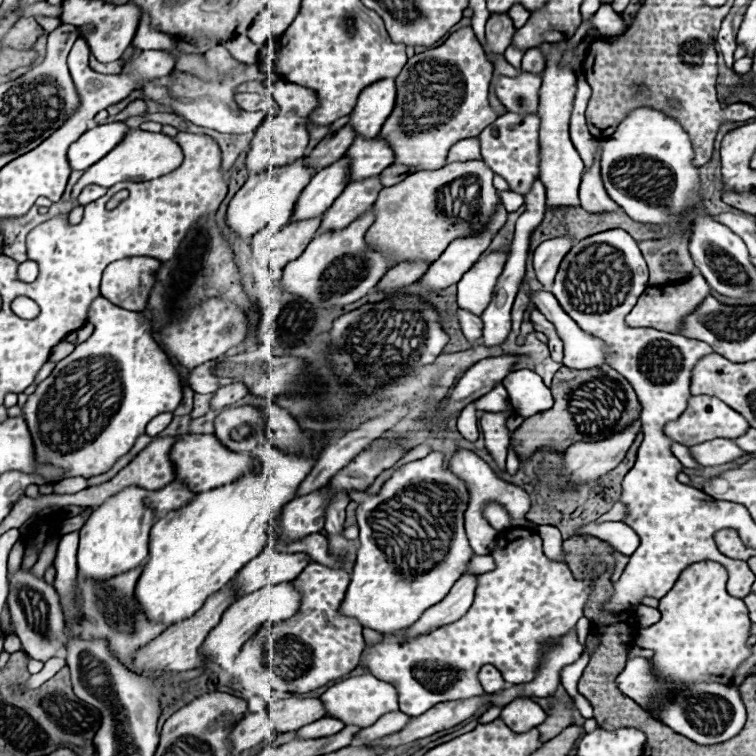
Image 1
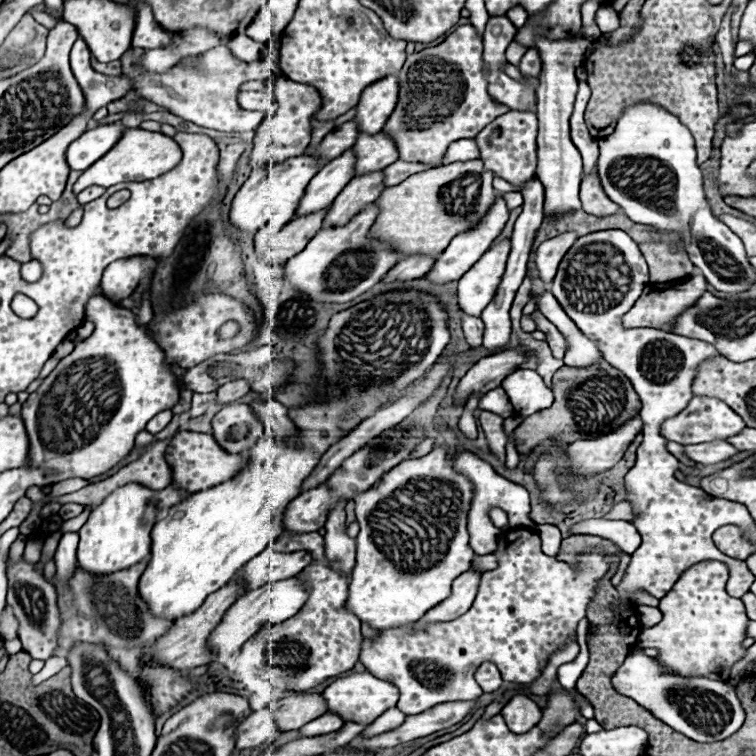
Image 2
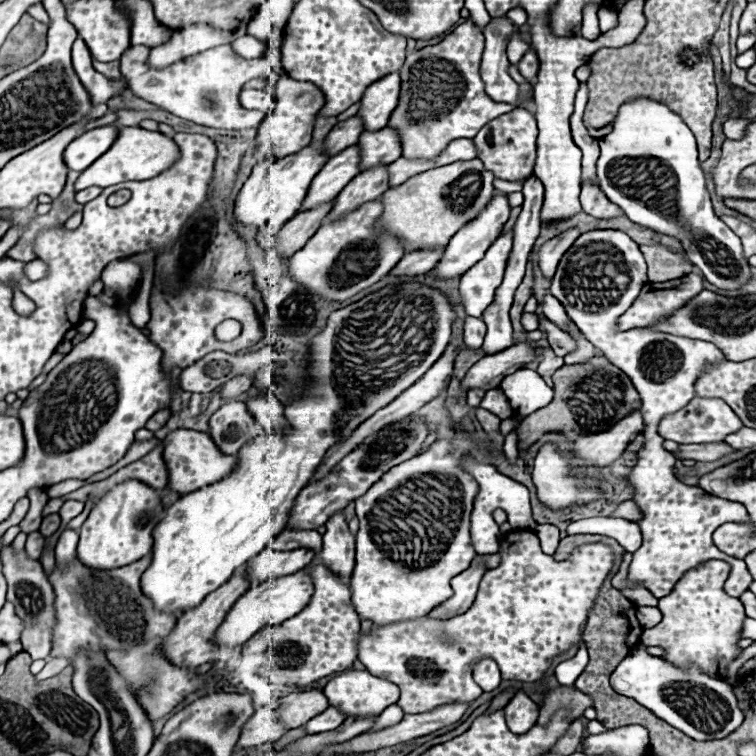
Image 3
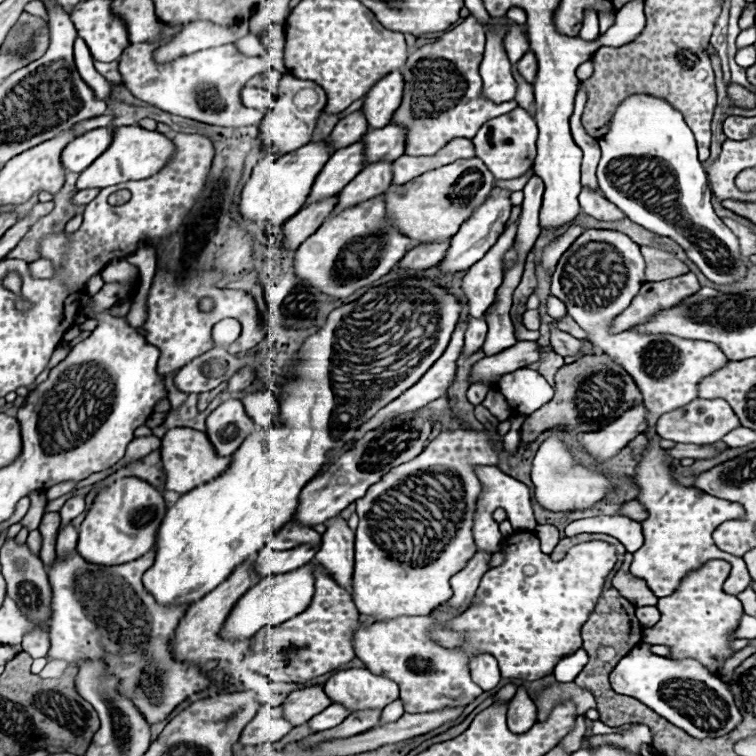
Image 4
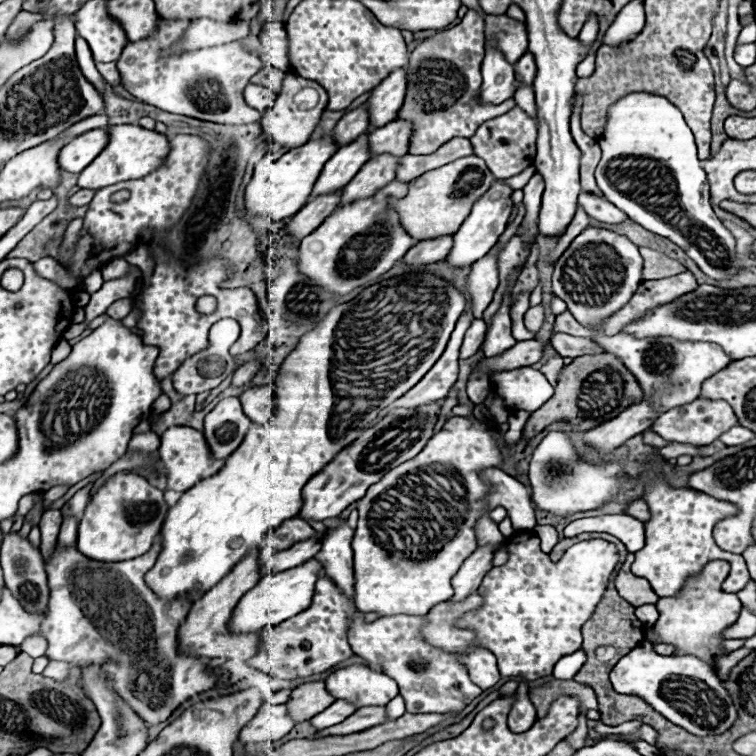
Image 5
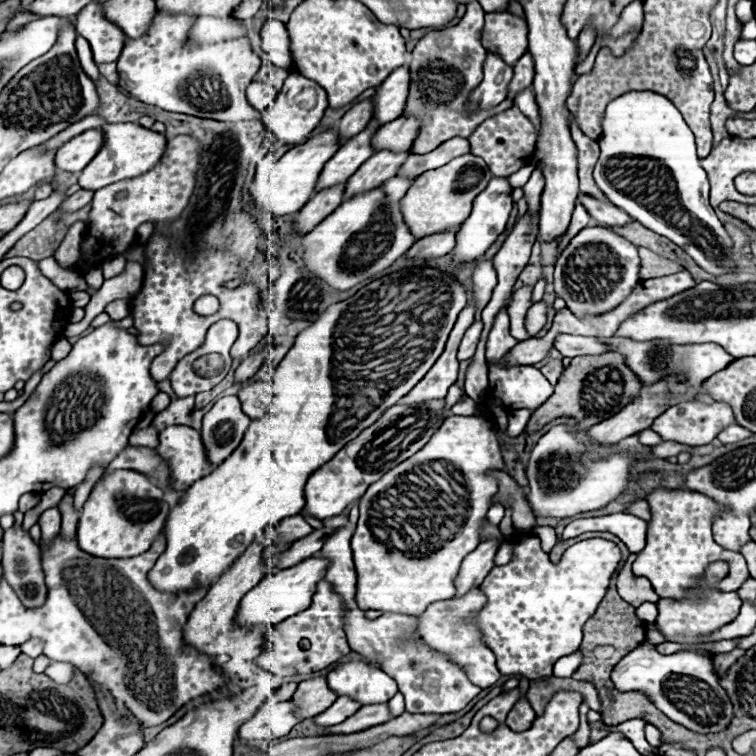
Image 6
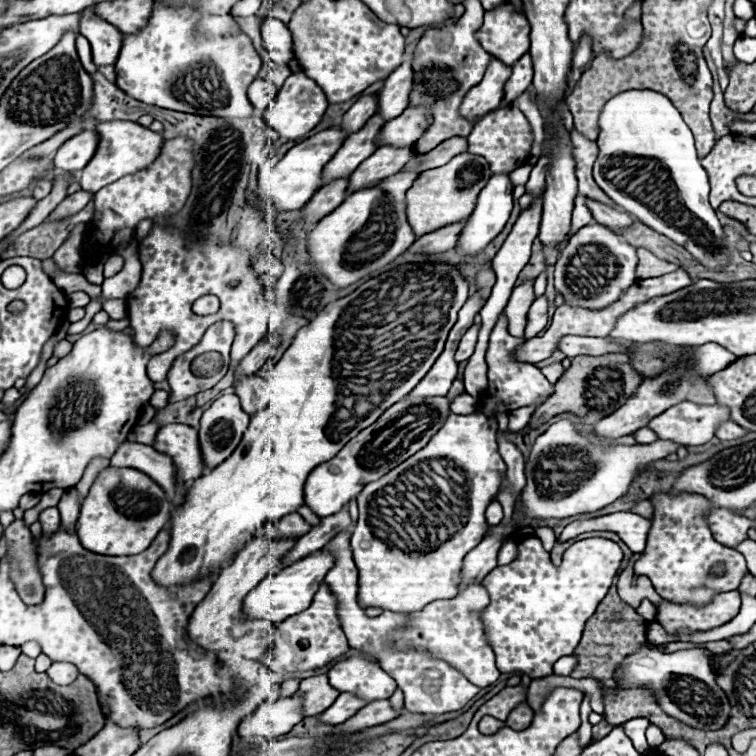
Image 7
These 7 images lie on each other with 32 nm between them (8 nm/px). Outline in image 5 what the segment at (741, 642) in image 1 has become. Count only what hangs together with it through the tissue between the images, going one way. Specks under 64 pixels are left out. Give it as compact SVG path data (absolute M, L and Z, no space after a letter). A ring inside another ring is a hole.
M714 560L708 566L704 566L704 570L698 576L690 578L678 596L660 598L660 602L656 604L660 618L654 624L652 634L656 634L664 644L674 644L674 654L694 654L712 666L716 656L726 654L718 650L720 642L724 640L720 638L720 632L734 624L742 610L742 602L738 600L738 596L732 592L722 592L720 588L724 578L728 576L728 570L730 564L726 560Z

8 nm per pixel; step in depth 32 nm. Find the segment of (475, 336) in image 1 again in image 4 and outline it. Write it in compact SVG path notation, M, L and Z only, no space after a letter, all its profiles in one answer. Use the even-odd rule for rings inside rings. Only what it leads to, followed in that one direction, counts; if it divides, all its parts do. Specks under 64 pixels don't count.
M470 318L468 330L466 330L466 336L464 336L464 348L462 348L464 356L470 356L470 354L474 354L476 350L482 348L486 330L488 330L486 328L486 320L482 320L482 318Z

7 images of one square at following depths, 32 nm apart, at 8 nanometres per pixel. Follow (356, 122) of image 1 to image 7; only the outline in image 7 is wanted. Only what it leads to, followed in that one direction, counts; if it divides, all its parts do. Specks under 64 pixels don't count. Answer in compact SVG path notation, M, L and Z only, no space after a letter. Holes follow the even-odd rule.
M406 60L402 66L398 66L384 82L384 88L378 94L380 106L378 112L384 120L396 118L404 112L404 108L410 102L410 90L414 86L414 70L412 60Z

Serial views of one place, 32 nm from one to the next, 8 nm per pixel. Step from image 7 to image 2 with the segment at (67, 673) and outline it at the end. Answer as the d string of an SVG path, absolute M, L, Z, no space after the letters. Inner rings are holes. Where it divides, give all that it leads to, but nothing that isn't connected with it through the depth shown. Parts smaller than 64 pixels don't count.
M62 656L48 658L48 660L46 660L46 666L44 666L38 674L34 674L34 676L32 676L32 682L34 682L34 684L40 684L40 682L44 682L44 680L52 678L54 674L58 674L64 666L68 666L68 660L66 660L66 658L62 658Z

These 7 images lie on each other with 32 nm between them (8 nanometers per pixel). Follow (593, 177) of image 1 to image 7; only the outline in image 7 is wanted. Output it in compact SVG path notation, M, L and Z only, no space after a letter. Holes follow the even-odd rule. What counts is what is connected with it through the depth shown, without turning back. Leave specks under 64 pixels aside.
M586 200L586 204L588 204L594 220L598 224L602 224L602 226L608 226L614 232L626 230L632 224L632 218L626 212L618 212L618 210L610 208L610 206L602 204L602 202L596 202L596 200Z

